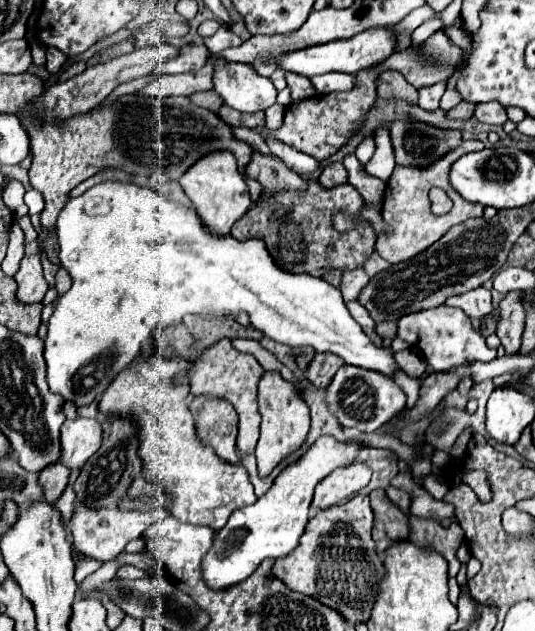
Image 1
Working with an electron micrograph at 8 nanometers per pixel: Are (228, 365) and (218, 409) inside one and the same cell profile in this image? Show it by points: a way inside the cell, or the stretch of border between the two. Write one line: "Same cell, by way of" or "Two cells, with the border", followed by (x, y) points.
Two cells, with the border (193, 397), (208, 396), (209, 398), (225, 399), (230, 401), (230, 403), (235, 407), (239, 419), (237, 448), (238, 453), (241, 455)

